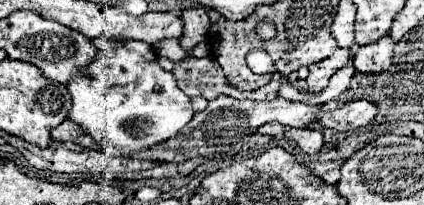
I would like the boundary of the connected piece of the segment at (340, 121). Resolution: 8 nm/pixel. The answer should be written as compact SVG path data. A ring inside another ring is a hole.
M356 100L340 106L330 106L322 112L322 118L316 124L324 128L334 128L338 132L352 132L366 126L372 126L378 116L378 108L372 102Z

